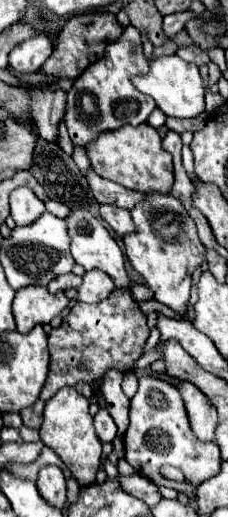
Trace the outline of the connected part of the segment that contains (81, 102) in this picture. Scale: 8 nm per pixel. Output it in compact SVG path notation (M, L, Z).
M130 24L116 42L108 44L106 56L90 64L66 94L68 110L64 122L72 144L86 148L102 132L116 130L126 124L138 126L146 122L146 118L156 108L156 104L150 96L144 96L132 84L132 76L146 72L148 72L148 60L142 54L140 32Z

